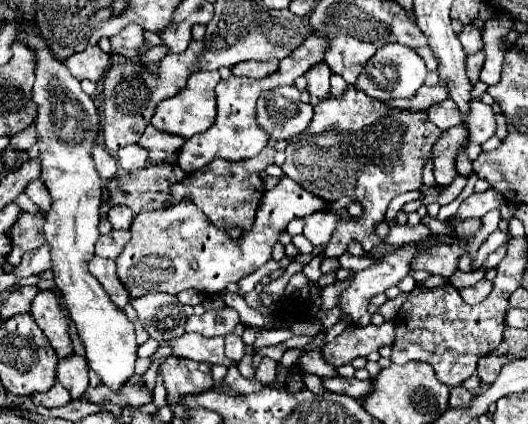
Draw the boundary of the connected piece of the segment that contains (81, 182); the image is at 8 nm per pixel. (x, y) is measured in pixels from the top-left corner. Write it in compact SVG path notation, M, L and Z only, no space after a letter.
M32 26L32 32L22 32L18 36L20 42L24 42L32 52L36 52L36 80L34 80L34 104L38 108L36 116L36 132L38 132L38 148L42 158L42 182L46 184L52 206L46 212L46 224L44 224L44 236L52 250L52 268L54 268L54 282L62 290L66 306L70 310L70 316L78 328L80 340L86 348L88 366L100 376L100 380L110 386L112 390L118 390L124 382L128 382L134 374L134 362L136 362L136 336L134 336L134 324L124 316L122 308L116 308L104 288L98 284L98 280L88 272L88 262L94 258L94 244L100 236L98 222L100 222L100 202L102 202L102 178L96 172L94 160L92 160L92 146L98 140L100 134L100 118L98 110L94 106L94 100L80 88L80 80L74 80L74 76L64 68L64 62L56 60L52 56L52 50L48 44L44 44L44 38L40 32L34 32L36 26Z

